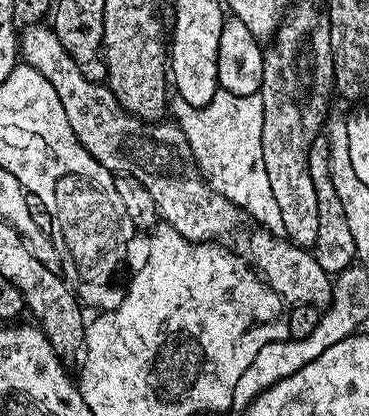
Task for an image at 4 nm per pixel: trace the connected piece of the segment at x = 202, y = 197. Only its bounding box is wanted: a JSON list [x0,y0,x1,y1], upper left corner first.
[20,24,332,306]

